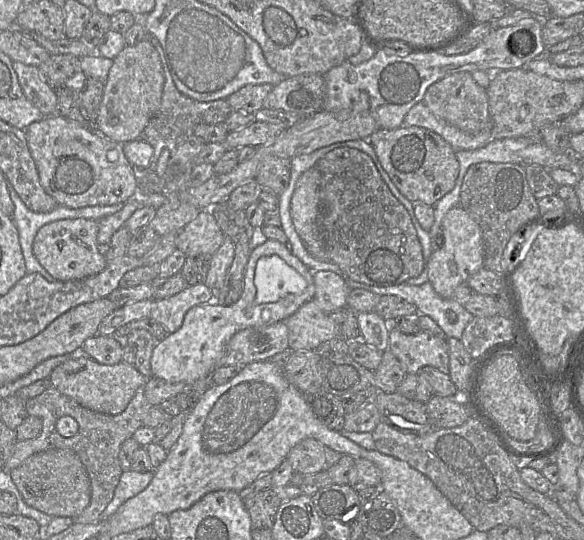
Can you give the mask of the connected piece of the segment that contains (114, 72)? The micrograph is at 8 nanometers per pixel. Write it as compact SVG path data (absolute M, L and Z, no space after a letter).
M145 38L135 45L126 44L113 58L113 64L104 82L96 131L118 143L140 139L145 126L161 105L163 86L161 59L151 42Z

